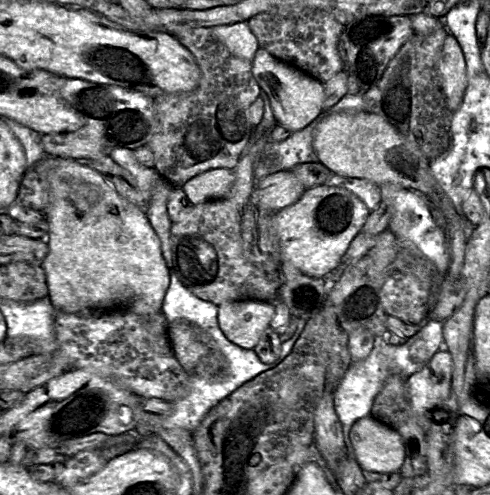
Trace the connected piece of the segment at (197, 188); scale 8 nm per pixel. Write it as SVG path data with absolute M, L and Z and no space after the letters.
M212 169L194 176L182 187L193 205L225 198L234 182L234 173L228 169Z

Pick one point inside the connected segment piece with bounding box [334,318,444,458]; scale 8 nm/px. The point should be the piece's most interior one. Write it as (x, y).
(353, 397)

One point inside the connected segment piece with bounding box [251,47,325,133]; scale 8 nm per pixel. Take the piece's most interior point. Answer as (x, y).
(296, 98)

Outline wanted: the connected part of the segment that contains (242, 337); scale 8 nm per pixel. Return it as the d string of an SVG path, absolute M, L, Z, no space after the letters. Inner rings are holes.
M228 301L218 305L218 323L231 342L243 349L253 349L275 312L275 302Z

